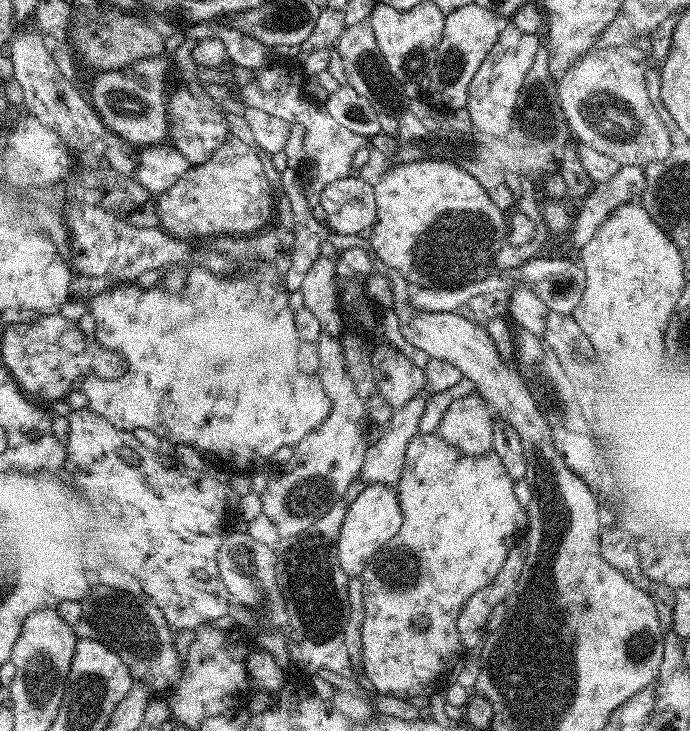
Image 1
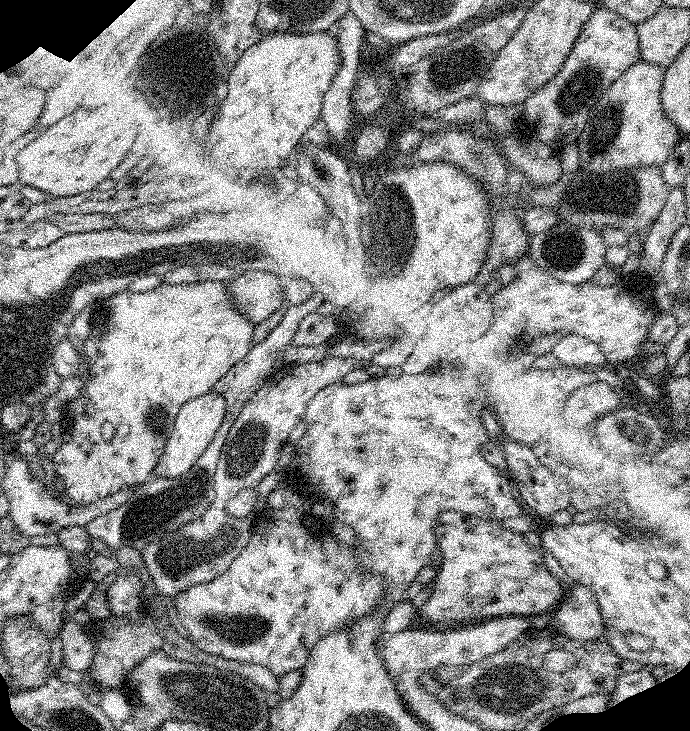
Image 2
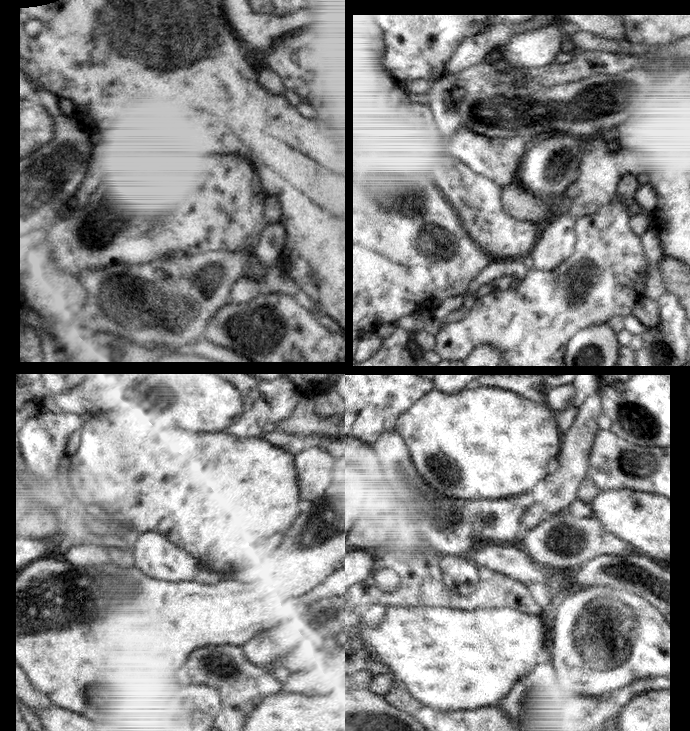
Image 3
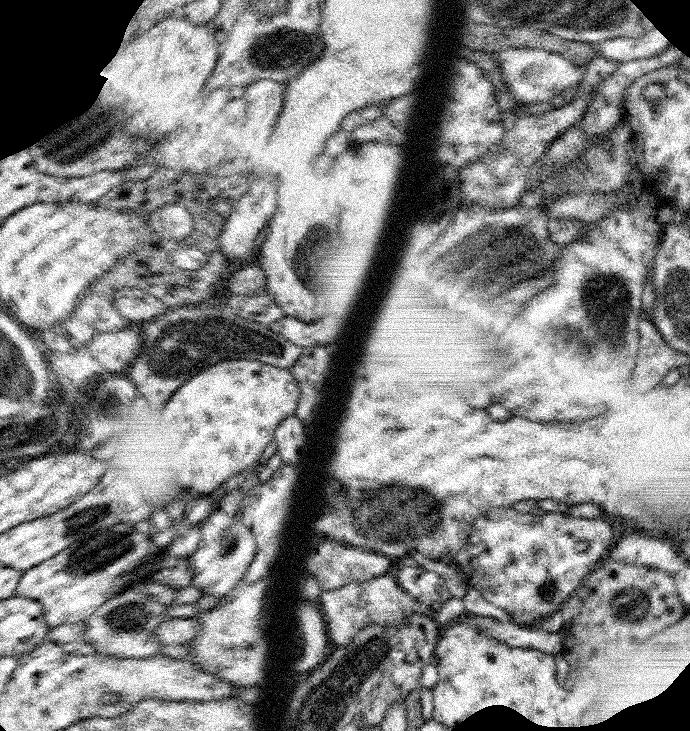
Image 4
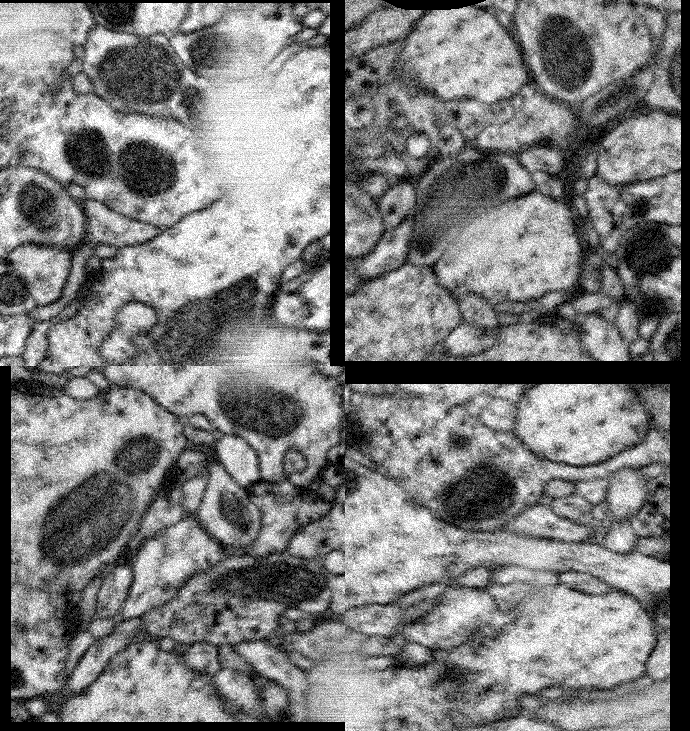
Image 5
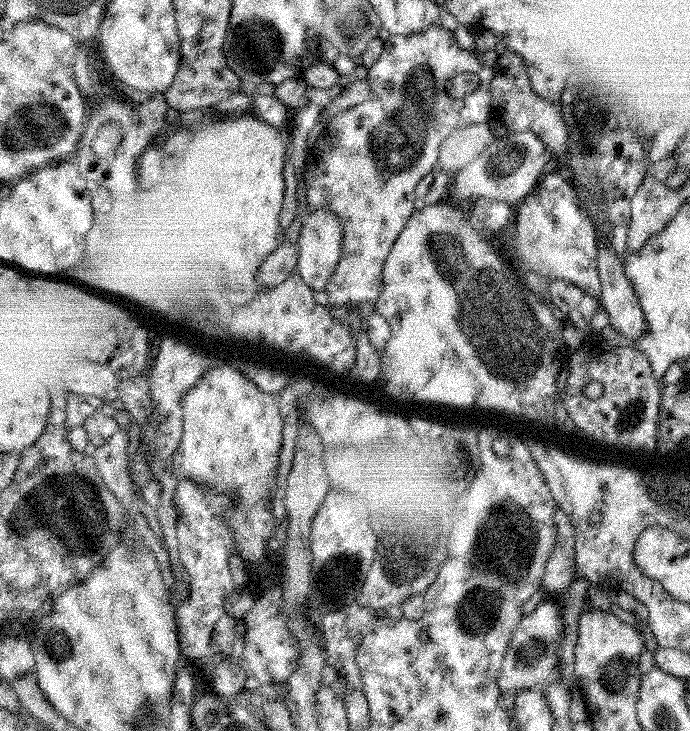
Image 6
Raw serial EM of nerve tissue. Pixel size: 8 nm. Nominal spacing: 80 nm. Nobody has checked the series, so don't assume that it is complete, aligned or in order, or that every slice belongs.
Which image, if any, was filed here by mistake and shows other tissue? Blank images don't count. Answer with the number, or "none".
none

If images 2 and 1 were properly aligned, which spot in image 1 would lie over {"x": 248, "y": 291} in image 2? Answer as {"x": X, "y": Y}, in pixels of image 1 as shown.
{"x": 477, "y": 424}

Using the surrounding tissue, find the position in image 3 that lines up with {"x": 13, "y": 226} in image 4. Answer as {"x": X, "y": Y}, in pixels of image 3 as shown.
{"x": 486, "y": 700}

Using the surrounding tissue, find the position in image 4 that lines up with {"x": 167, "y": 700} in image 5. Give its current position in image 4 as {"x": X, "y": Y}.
{"x": 473, "y": 703}

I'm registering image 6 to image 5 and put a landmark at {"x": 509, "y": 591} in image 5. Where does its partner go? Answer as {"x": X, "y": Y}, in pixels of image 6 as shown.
{"x": 178, "y": 511}

